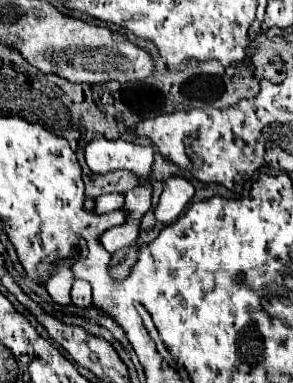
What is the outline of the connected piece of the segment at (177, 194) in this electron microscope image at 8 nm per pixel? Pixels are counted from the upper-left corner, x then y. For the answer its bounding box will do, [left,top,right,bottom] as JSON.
[155,177,195,225]

